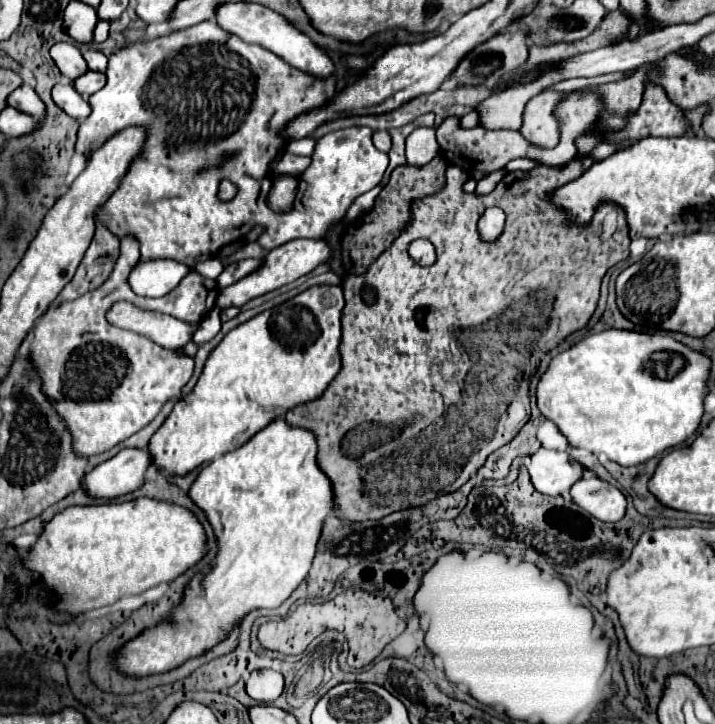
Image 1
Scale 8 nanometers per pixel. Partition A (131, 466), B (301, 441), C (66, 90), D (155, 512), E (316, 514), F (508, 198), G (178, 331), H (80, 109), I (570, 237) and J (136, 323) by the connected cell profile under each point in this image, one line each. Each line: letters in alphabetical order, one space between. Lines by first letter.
A
B E
C H
D
F I
G J

